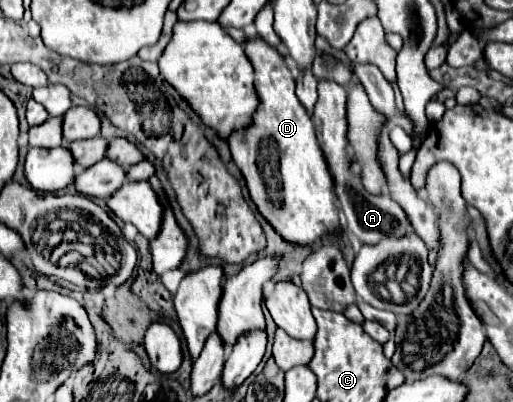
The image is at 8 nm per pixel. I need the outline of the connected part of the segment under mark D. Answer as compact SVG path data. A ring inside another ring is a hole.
M261 37L247 39L245 55L255 67L259 109L255 109L247 129L233 131L229 137L233 161L245 175L253 203L277 233L291 243L313 245L325 233L333 233L341 227L339 209L333 203L333 177L315 139L311 117L305 107L299 105L295 77L285 57Z

